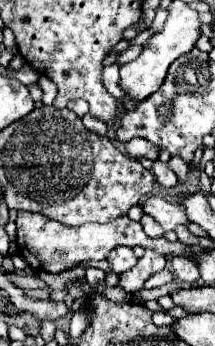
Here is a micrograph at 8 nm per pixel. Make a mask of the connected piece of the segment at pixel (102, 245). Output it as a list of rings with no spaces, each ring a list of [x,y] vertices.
[[[19,211],[19,217],[17,217],[17,235],[16,244],[18,247],[18,254],[20,254],[27,263],[65,263],[65,267],[56,267],[56,274],[62,273],[71,267],[75,267],[79,261],[85,261],[85,259],[105,259],[109,255],[111,249],[119,247],[119,245],[125,245],[125,247],[135,247],[135,245],[141,245],[145,249],[151,249],[151,251],[157,251],[161,255],[193,255],[193,251],[189,251],[189,245],[183,245],[181,241],[167,241],[165,237],[157,237],[157,239],[151,239],[145,235],[141,223],[135,223],[131,221],[127,215],[119,217],[119,219],[113,219],[109,223],[85,223],[85,225],[79,225],[79,227],[67,227],[67,225],[61,225],[45,215],[35,215],[35,213],[29,213],[29,211]]]

